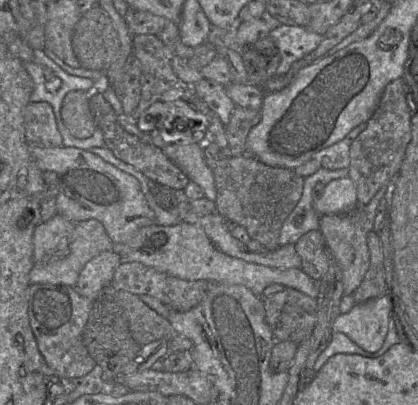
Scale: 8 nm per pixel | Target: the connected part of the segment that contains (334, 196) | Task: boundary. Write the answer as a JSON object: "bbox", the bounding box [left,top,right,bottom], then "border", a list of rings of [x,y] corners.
{"bbox":[313,177,359,216],"border":[[[349,177],[331,181],[313,206],[320,216],[344,214],[354,210],[359,206],[355,183]]]}

